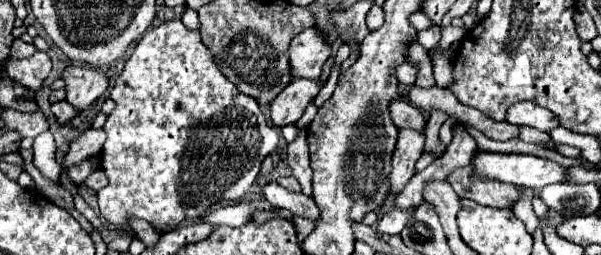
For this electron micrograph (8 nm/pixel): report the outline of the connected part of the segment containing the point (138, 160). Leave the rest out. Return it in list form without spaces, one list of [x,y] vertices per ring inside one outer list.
[[[179,19],[173,21],[163,21],[157,29],[147,31],[143,35],[143,39],[137,43],[133,55],[127,59],[113,91],[111,91],[111,99],[117,103],[115,111],[109,115],[107,123],[103,125],[103,131],[107,133],[107,141],[101,153],[101,169],[107,173],[109,177],[109,185],[103,187],[101,191],[97,191],[97,199],[99,199],[99,213],[105,221],[109,223],[127,223],[129,217],[139,217],[149,221],[151,225],[183,225],[183,223],[197,223],[207,209],[211,207],[211,203],[217,203],[221,199],[241,199],[247,189],[253,185],[255,177],[259,175],[259,167],[261,161],[277,147],[279,135],[277,131],[267,123],[265,115],[261,113],[259,105],[255,99],[251,99],[249,95],[241,93],[223,73],[221,69],[215,65],[213,53],[203,45],[199,31],[191,31],[187,29]]]

